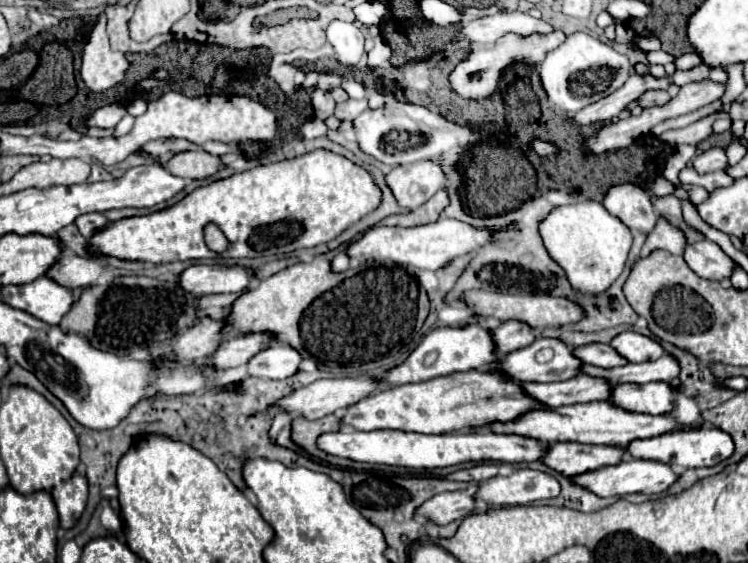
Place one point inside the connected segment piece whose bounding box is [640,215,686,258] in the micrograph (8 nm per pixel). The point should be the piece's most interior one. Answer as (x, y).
(664, 236)

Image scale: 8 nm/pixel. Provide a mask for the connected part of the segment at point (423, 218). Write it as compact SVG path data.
M445 188L439 190L427 204L419 206L417 210L409 212L409 214L397 214L397 216L387 216L383 218L379 224L385 226L421 226L421 224L429 224L435 222L439 212L447 206L447 192Z

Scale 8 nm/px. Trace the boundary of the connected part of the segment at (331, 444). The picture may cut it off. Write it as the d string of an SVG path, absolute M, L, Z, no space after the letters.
M325 432L317 440L319 450L349 458L355 462L377 462L377 464L393 464L415 470L431 470L443 466L455 466L463 462L531 462L539 460L545 452L545 444L515 436L515 434L493 434L493 432L451 432L447 436L435 434L419 434L419 432Z

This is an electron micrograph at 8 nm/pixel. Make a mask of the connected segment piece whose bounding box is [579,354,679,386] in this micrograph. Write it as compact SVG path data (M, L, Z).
M663 354L659 360L653 360L653 362L643 362L643 364L629 362L619 368L595 368L591 364L583 364L583 368L579 368L579 374L599 376L613 386L623 382L637 382L637 384L667 382L669 384L675 376L679 376L679 364L673 356Z

